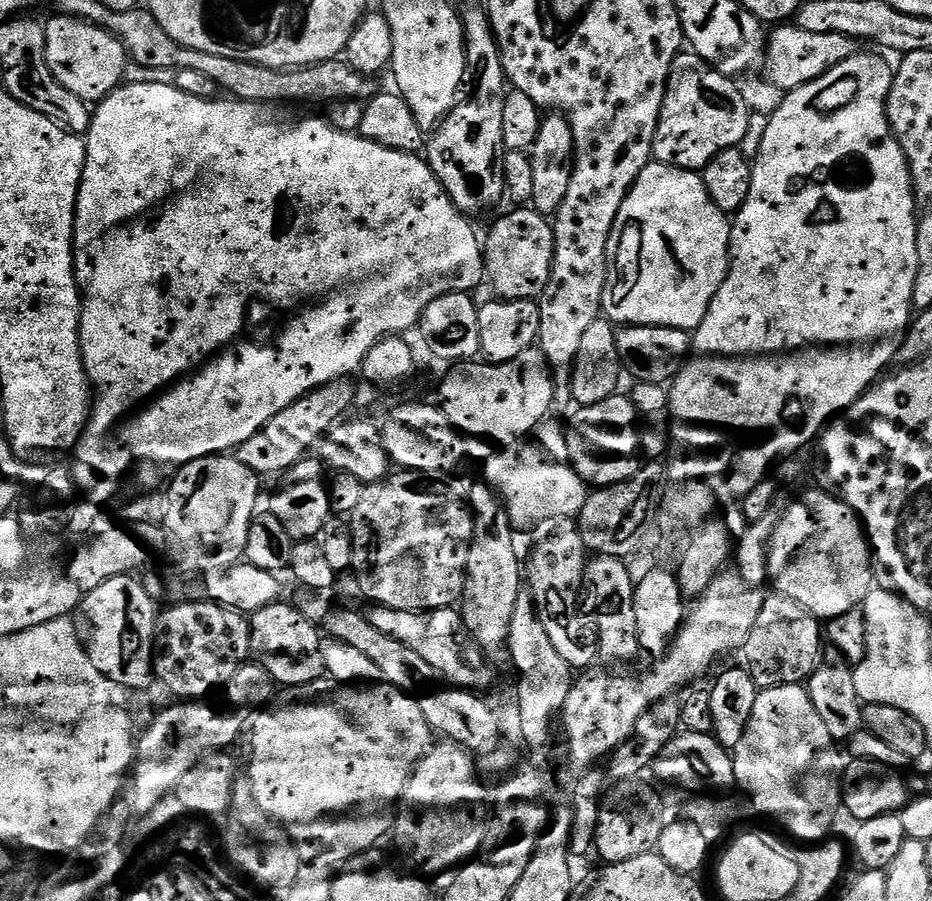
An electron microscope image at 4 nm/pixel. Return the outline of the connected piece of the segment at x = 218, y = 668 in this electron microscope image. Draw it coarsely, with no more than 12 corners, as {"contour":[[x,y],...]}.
{"contour":[[198,600],[158,620],[153,673],[203,701],[249,661],[251,621]]}

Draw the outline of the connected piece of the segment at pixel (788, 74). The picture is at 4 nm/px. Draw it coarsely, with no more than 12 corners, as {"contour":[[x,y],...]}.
{"contour":[[773,27],[762,72],[787,94],[856,55],[846,34]]}

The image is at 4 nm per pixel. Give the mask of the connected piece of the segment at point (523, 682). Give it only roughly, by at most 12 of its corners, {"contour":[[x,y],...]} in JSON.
{"contour":[[531,595],[510,618],[520,736],[552,740],[574,670],[554,650]]}

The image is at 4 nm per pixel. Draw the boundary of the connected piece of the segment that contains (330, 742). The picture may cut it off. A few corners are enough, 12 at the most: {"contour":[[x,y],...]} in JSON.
{"contour":[[380,682],[250,720],[246,787],[305,865],[362,855],[434,743]]}

